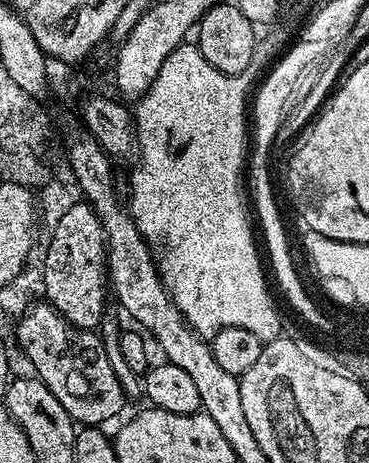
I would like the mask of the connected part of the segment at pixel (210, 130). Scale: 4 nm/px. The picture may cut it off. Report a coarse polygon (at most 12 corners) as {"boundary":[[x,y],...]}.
{"boundary":[[184,42],[130,205],[200,335],[283,335],[238,175],[250,72]]}

